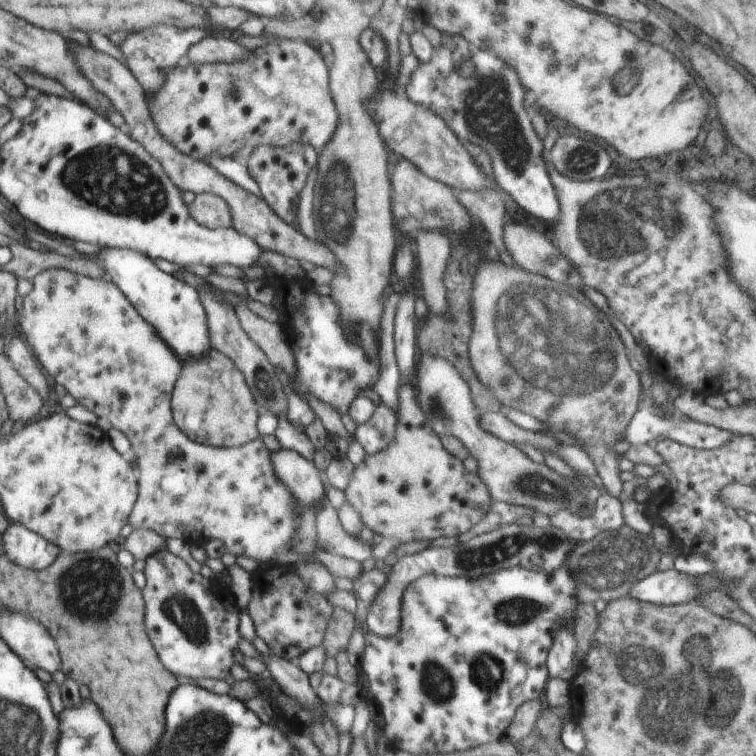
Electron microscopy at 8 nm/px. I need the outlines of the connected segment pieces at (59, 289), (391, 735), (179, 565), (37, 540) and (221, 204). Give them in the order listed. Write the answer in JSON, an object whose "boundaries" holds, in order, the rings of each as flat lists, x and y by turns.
{"boundaries":[[[49,268,45,272,41,272,39,276,33,278,32,285,32,290,23,298,22,302,23,308,19,315,20,335,32,347,40,365,51,377,52,381,63,385,78,403,95,411,98,416,106,417,113,424,114,428,122,431,127,436,132,448,135,450,137,455,135,462,141,468,141,492,139,500,136,502,136,508,133,508,133,514,129,518,129,525,133,526,134,530,149,529,158,532,163,538,177,540,178,537,181,537,189,545,204,545,209,544,209,540,221,540,227,553,233,554,236,557,245,556,245,558,251,558,258,565,273,560,279,554,285,554,291,548,291,536,297,530,298,516,297,512,295,512,297,500,293,498,289,488,275,478,273,466,271,466,272,458,269,456,269,451,261,443,261,438,238,447,216,447,191,440,177,426,173,414,172,398,177,381,180,379,180,374,186,362,181,360,176,352,173,352,169,343,161,338,160,332,157,332,157,329,153,328,153,325,149,324,149,321,145,320,145,317,141,316,140,312,137,312,137,308,133,306,132,301,129,300,128,296,125,296,121,288,113,281,83,276,65,268]],[[565,561,557,570,543,572,537,568,523,568,519,566,502,568,500,571,491,573,478,579,467,579,466,577,447,577,435,574,427,574,411,581,403,590,399,606,399,630,393,636,387,638,379,637,368,630,364,631,364,649,357,663,358,682,362,688,362,696,368,701,375,702,383,718,382,732,385,740,391,748,407,754,437,754,439,748,443,750,468,750,479,744,491,744,497,738,503,736,505,728,509,726,513,714,517,708,531,698,539,698,547,680,547,669,545,658,551,650,553,634,573,620,575,616,575,584,567,574]],[[166,548,145,558,144,563,147,628,165,668,179,678,223,681,233,664,233,650,239,642,239,620,230,592,227,591,223,600,217,581,193,572,183,558]],[[10,522,2,537,9,560,28,570,42,571,49,568,62,552,60,546,24,524]],[[198,194,197,198,189,204,189,212,201,226,212,229,232,227,227,203,216,194]]]}

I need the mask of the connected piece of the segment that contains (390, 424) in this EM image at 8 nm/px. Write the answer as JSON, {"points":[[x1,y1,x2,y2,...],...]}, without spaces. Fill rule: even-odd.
{"points":[[376,401,371,418,355,426,353,440,364,448,367,455,375,454,387,448,393,440,396,415,383,402]]}

